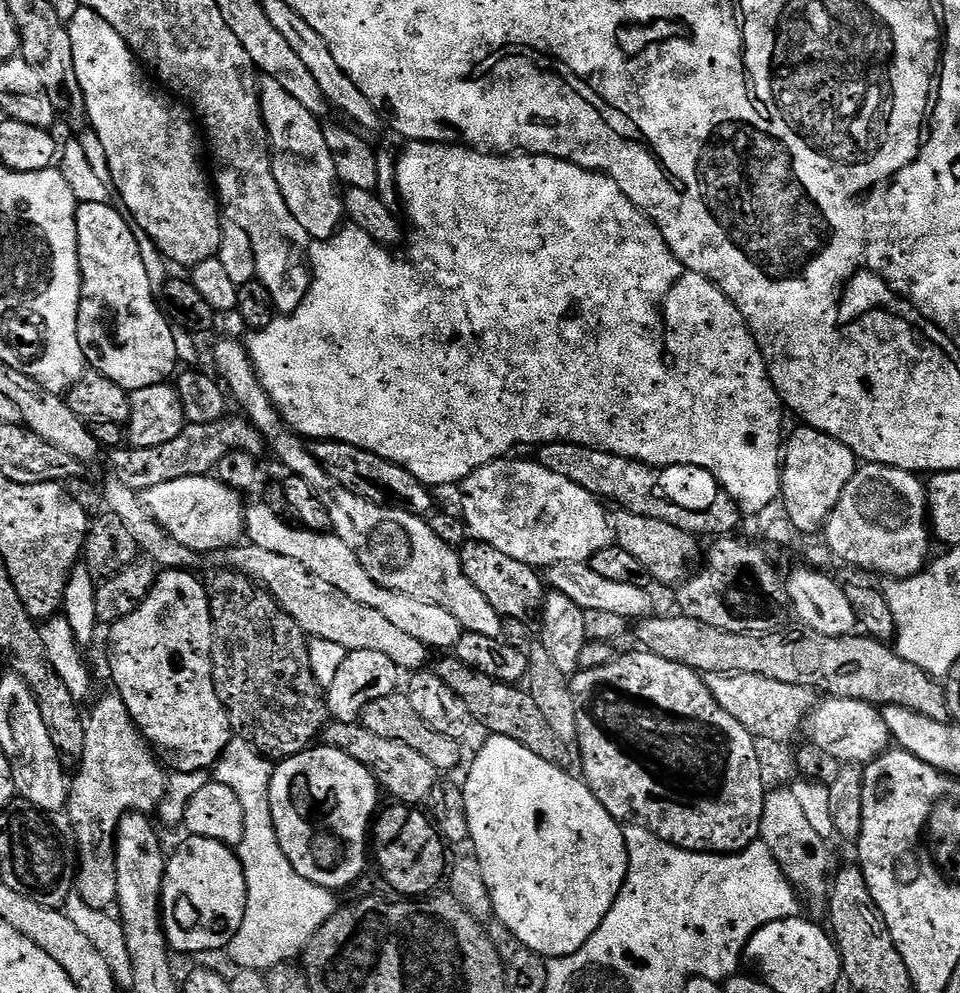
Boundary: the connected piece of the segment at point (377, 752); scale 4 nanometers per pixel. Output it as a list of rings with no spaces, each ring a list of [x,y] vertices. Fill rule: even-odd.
[[[329,723],[322,733],[322,740],[329,748],[337,748],[350,758],[362,762],[366,770],[370,770],[372,777],[376,779],[377,785],[384,788],[399,803],[411,806],[420,806],[427,801],[430,790],[434,790],[438,779],[438,773],[434,762],[430,762],[418,750],[410,750],[402,742],[394,742],[390,738],[381,738],[379,734],[373,734],[366,730],[363,723],[337,724]]]

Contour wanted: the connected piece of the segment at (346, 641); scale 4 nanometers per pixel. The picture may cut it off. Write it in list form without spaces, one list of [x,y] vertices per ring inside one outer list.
[[[251,542],[241,543],[239,546],[225,548],[223,567],[225,569],[240,572],[243,576],[250,576],[259,582],[272,597],[302,626],[302,630],[309,637],[325,640],[326,642],[338,642],[346,651],[378,650],[378,654],[386,654],[396,663],[401,670],[420,670],[430,655],[427,644],[418,642],[411,634],[405,634],[390,618],[386,618],[384,612],[374,610],[362,602],[354,602],[338,586],[326,582],[326,578],[318,578],[302,562],[294,558],[286,558],[282,554],[274,554],[274,550],[264,550],[262,546]]]

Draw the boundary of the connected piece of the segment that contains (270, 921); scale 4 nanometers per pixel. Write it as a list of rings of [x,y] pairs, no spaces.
[[[234,736],[227,744],[226,750],[220,756],[214,766],[215,781],[222,785],[230,786],[242,803],[243,817],[246,827],[243,830],[242,842],[236,846],[236,853],[240,859],[241,866],[245,872],[247,882],[247,906],[245,918],[236,936],[229,943],[226,954],[239,969],[254,969],[256,971],[267,971],[275,965],[282,964],[297,956],[319,933],[319,928],[329,920],[338,907],[337,896],[331,889],[318,886],[302,877],[290,860],[282,852],[281,844],[278,842],[277,832],[273,828],[273,814],[270,810],[269,786],[272,781],[273,763],[257,751],[256,748],[246,742],[245,739]]]

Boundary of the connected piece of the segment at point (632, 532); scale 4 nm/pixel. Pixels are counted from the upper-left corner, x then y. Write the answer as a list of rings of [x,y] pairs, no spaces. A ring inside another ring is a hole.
[[[617,511],[614,516],[616,530],[615,543],[628,554],[634,554],[649,577],[652,576],[660,584],[679,585],[688,579],[690,572],[688,564],[696,560],[700,552],[701,541],[678,526],[670,526],[670,522],[662,522],[658,518],[646,518],[642,514]],[[688,568],[688,569],[687,569]]]

